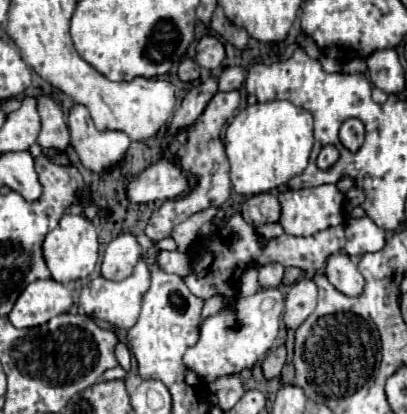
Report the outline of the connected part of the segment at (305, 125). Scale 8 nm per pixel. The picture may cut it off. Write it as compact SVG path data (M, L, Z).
M272 100L240 110L224 134L234 190L244 196L270 192L284 186L292 176L304 172L314 144L312 128L312 114L286 100Z

